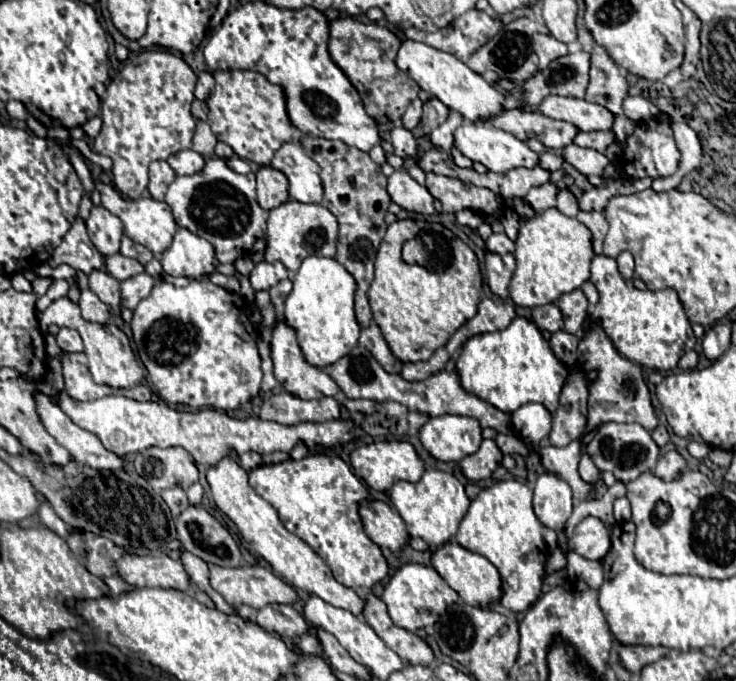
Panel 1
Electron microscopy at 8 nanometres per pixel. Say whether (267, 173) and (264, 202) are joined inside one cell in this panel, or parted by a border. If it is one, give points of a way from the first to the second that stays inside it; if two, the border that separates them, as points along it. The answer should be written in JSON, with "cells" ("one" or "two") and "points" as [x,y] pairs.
{"cells":"one","points":[[259,183]]}

